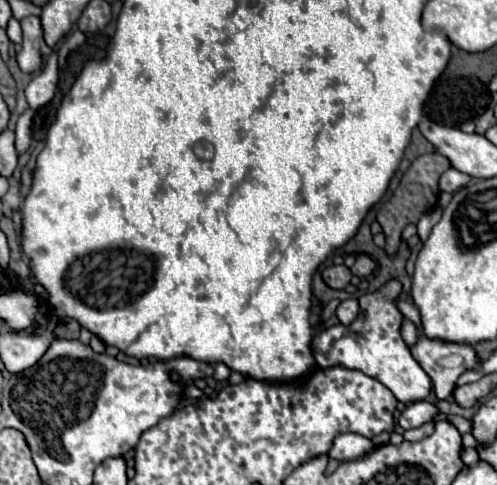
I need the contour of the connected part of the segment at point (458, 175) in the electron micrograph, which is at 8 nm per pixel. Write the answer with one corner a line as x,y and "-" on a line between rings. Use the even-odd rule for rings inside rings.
449,168
439,178
439,190
443,190
443,192
455,192
455,190
463,188
469,182
471,182
471,176
463,174
463,172
455,170
455,168

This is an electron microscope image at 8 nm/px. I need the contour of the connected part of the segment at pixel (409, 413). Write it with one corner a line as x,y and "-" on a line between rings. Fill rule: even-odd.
421,400
409,404
398,419
399,425
405,429
420,427
421,424
431,422
437,414
437,408
432,403

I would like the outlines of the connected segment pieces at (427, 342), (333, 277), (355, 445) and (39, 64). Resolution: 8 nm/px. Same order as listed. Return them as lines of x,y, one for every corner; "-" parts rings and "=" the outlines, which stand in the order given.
419,336
417,344
409,346
409,350
421,368
431,376
438,400
445,400
453,392
457,378
465,370
477,366
477,354
467,344
453,344
=
329,266
323,270
321,276
329,288
343,290
351,280
351,270
347,266
=
339,434
333,440
333,446
329,448
329,458
337,458
337,460
359,458
373,448
375,448
373,442
369,442
367,438
361,438
359,434
=
39,16
23,18
21,28
23,28
23,46
21,46
21,52
17,54
17,64
27,74
39,72
43,68
45,58
51,54
51,48
47,48
43,40

